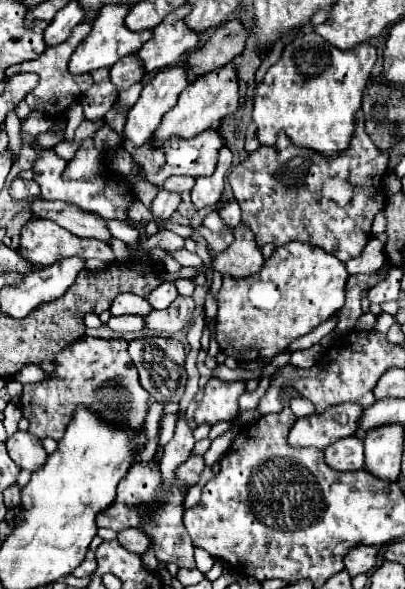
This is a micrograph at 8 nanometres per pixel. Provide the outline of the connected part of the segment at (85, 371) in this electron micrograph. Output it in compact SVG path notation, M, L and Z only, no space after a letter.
M80 337L54 357L54 373L46 373L44 381L24 385L20 407L30 421L30 433L38 439L62 439L62 433L72 417L76 405L86 403L98 411L106 421L126 425L136 431L138 417L148 413L148 393L138 381L138 371L126 351L126 339L98 339Z

